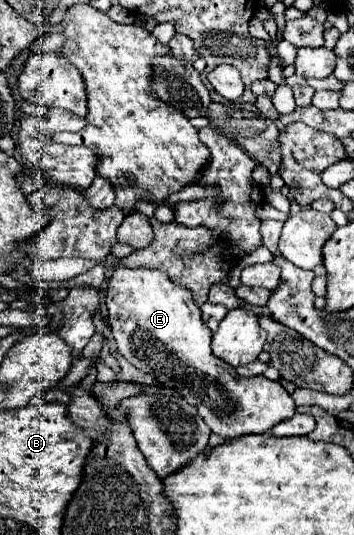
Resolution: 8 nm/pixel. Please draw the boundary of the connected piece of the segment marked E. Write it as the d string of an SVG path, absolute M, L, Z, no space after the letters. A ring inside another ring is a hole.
M117 268L107 282L107 308L109 324L113 338L117 342L119 354L129 360L135 368L145 374L155 376L161 386L175 390L189 404L193 404L211 432L225 438L239 438L243 434L261 434L267 432L281 420L287 420L295 414L295 402L291 394L279 384L265 376L239 378L231 374L231 366L221 358L215 358L211 352L211 330L201 318L199 306L193 302L191 292L183 286L171 282L171 278L159 270L129 270Z

